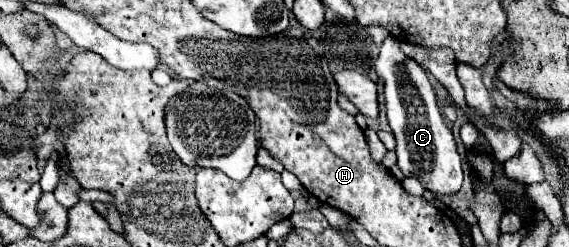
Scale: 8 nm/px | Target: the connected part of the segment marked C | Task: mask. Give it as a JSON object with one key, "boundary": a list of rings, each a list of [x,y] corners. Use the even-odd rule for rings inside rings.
{"boundary":[[[387,36],[381,46],[381,54],[375,62],[375,72],[385,84],[385,100],[387,100],[387,118],[397,138],[397,158],[399,168],[405,176],[417,178],[427,190],[433,194],[455,194],[463,184],[463,168],[461,156],[457,152],[455,138],[451,130],[445,126],[441,110],[437,106],[435,90],[427,80],[423,68],[407,58],[399,42],[393,36]]]}

